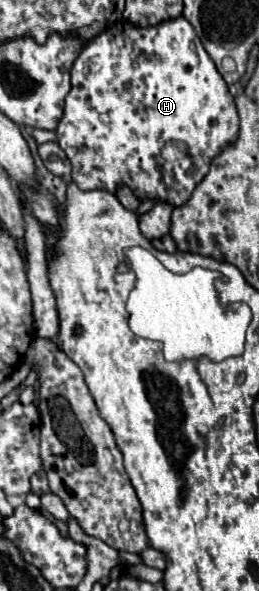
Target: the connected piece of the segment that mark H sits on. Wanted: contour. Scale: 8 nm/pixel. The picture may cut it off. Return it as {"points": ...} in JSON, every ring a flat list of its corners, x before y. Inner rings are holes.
{"points":[[175,17,175,19,169,19,169,21,153,25,153,27,137,27,129,21,121,21,121,23,115,23,113,27,109,27,107,31,103,31,101,35,97,35,79,53,79,57,75,59,75,63,71,67,71,91,65,99,65,111,63,111,63,117,61,117,55,133,57,133,59,147,67,153,67,157,73,165,71,177,81,189,85,189,85,191,105,189,105,191,115,193,115,187,119,183,125,183,133,189,133,193,137,197,153,197,153,199,167,201,167,203,179,207,181,203,185,203,185,199,189,199,189,195,193,193,193,187,207,175,211,159,237,139,237,127,239,127,239,116,235,103,233,103,233,97,229,95,227,83,221,79,219,71,215,69,215,63,209,59,207,51,203,49,193,25,185,17]]}

